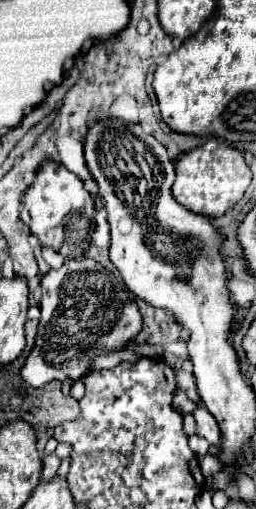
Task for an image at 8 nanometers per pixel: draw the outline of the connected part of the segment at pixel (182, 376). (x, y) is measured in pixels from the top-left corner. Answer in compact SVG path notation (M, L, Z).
M186 369L176 371L176 381L178 381L178 389L182 389L192 403L200 403L200 397L196 391L196 379L194 379L192 371L186 371Z

